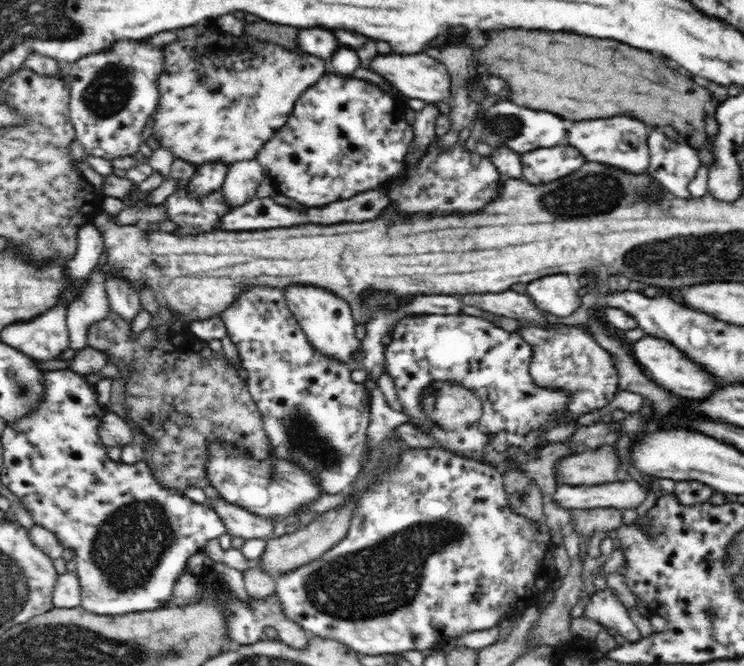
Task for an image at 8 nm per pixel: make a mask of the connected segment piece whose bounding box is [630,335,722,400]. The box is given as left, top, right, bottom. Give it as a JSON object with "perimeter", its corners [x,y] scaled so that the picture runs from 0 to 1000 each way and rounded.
{"perimeter":[[[866,503],[847,517],[847,530],[851,532],[859,551],[871,559],[871,565],[886,580],[919,599],[948,599],[970,583],[940,547],[930,544],[922,532],[897,511]]]}

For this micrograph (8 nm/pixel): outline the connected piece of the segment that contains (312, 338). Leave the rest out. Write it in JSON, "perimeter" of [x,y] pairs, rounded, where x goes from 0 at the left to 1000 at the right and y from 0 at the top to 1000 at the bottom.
{"perimeter":[[[387,429],[382,435],[388,465],[402,483],[402,491],[411,500],[414,514],[422,526],[434,535],[444,535],[468,548],[474,557],[484,551],[476,542],[476,532],[485,526],[485,514],[478,506],[478,482],[469,456],[437,432],[423,429]]]}

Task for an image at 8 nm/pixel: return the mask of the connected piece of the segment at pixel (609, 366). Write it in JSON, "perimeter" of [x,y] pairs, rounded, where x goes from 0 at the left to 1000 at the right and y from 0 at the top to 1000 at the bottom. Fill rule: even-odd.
{"perimeter":[[[699,482],[694,500],[702,503],[707,515],[716,523],[715,544],[711,557],[715,572],[734,584],[761,584],[766,604],[761,607],[753,628],[745,628],[739,637],[743,643],[751,637],[777,635],[777,628],[798,614],[812,613],[833,586],[829,553],[820,538],[820,530],[780,492],[770,488],[754,488],[750,492],[720,489],[707,482]]]}

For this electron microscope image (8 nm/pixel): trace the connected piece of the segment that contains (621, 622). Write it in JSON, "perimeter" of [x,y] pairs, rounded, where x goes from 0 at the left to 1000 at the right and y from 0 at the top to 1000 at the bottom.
{"perimeter":[[[823,880],[801,887],[790,898],[784,925],[804,934],[812,943],[828,946],[832,959],[839,965],[848,967],[862,959],[860,947],[847,928],[844,914],[836,908]]]}

